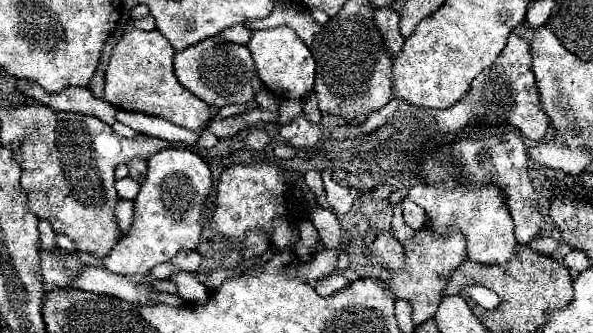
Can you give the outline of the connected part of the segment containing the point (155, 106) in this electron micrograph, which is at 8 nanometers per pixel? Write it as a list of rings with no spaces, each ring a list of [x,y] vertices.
[[[126,26],[122,38],[118,40],[110,56],[104,98],[116,108],[142,112],[148,116],[160,116],[188,130],[204,128],[208,118],[212,116],[210,106],[200,98],[196,98],[194,94],[190,94],[186,88],[182,88],[182,84],[176,80],[174,48],[158,30],[146,32],[134,26]]]

